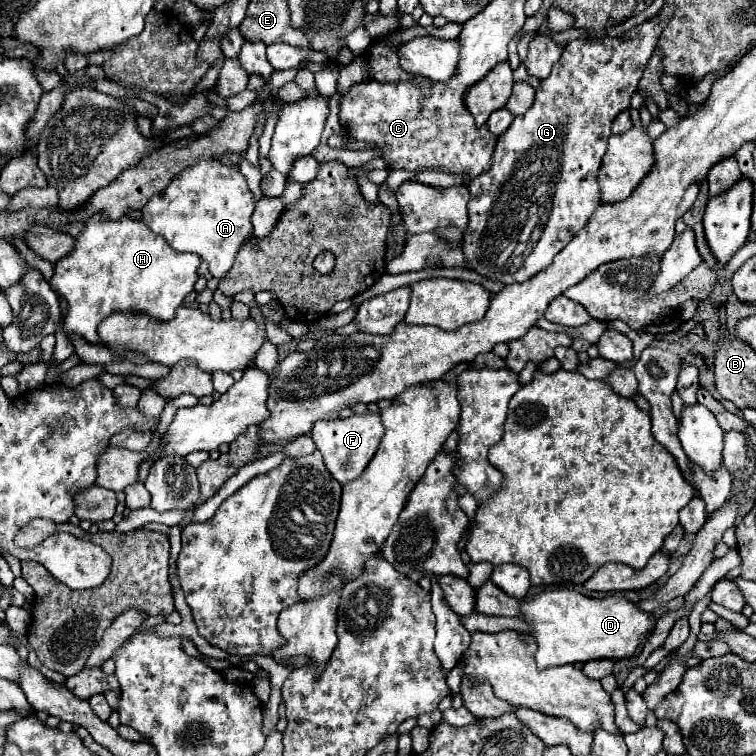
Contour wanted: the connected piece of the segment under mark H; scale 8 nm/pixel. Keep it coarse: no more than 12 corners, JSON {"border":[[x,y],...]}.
{"border":[[93,215],[51,287],[63,331],[115,309],[163,321],[199,279],[143,219]]}

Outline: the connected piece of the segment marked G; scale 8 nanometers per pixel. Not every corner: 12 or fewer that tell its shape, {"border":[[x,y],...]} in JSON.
{"border":[[665,23],[567,43],[469,183],[469,269],[523,283],[599,207]]}

